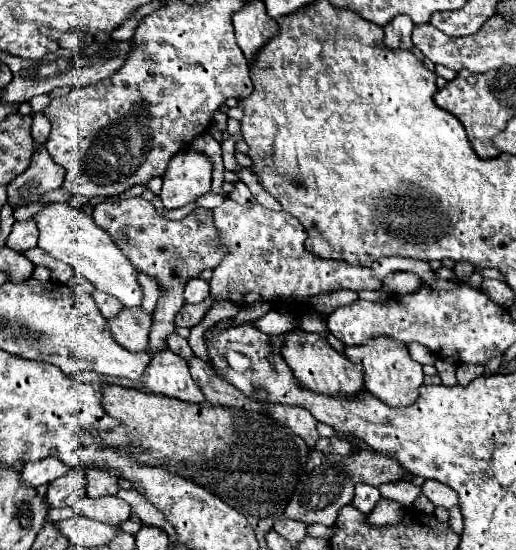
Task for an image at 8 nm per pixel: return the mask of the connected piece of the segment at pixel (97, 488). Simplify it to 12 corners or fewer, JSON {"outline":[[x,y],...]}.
{"outline":[[85,468],[87,496],[115,494],[117,476],[99,468]]}

